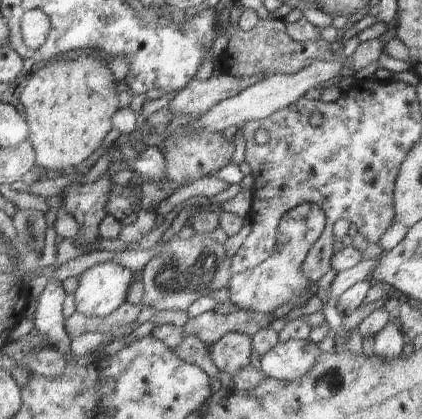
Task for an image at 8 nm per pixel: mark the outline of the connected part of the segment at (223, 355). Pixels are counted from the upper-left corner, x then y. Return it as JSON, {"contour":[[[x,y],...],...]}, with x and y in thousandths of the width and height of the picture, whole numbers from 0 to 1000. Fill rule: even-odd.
{"contour":[[[569,792],[538,795],[502,826],[500,854],[519,885],[536,888],[552,902],[562,888],[578,883],[595,869],[600,831],[600,809],[585,797]]]}

